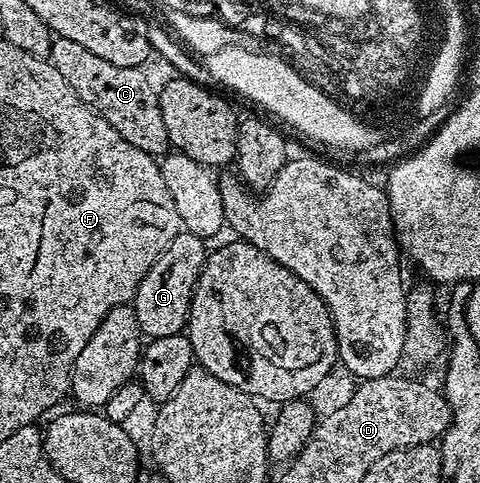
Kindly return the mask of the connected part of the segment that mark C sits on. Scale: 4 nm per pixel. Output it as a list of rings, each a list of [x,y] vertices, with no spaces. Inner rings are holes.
[[[55,36],[48,58],[51,65],[68,79],[72,91],[76,91],[78,98],[88,103],[132,147],[140,147],[148,156],[161,159],[171,152],[170,136],[164,128],[164,115],[160,115],[158,89],[142,74],[141,68],[116,67],[116,63],[108,63],[108,59],[100,59],[100,55],[92,55],[88,47],[74,42],[73,39],[64,39]]]

